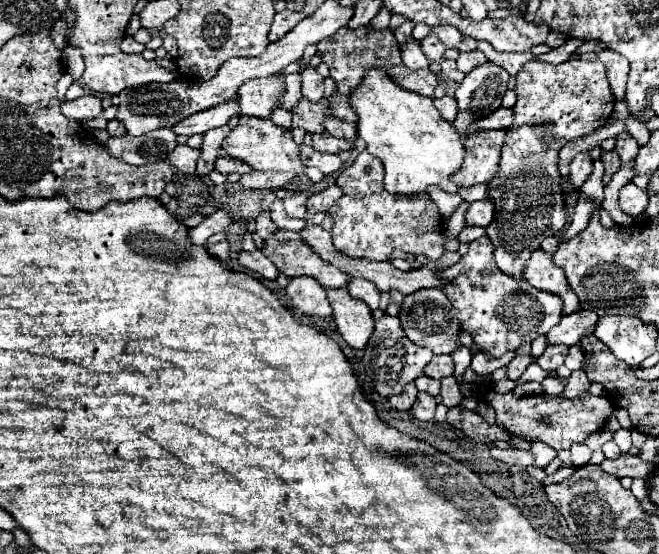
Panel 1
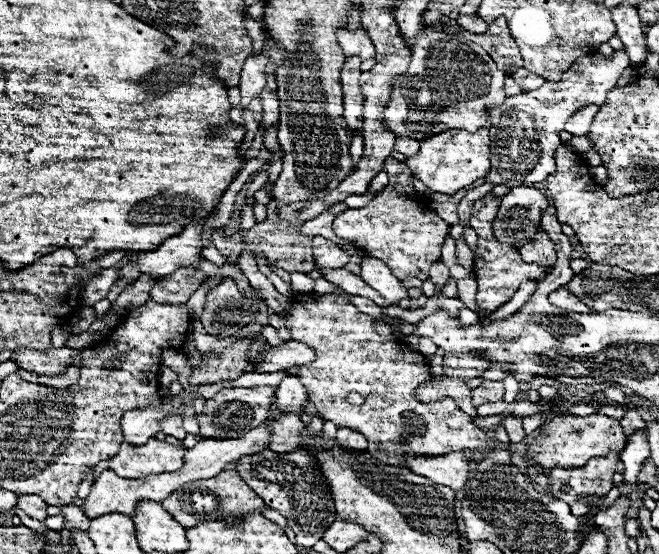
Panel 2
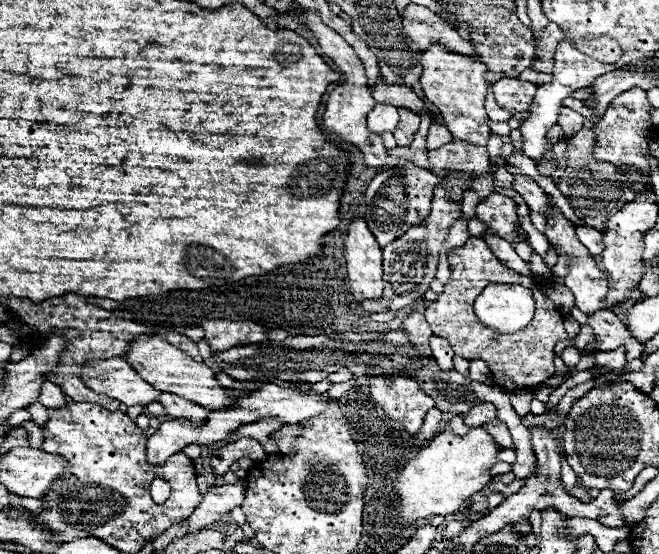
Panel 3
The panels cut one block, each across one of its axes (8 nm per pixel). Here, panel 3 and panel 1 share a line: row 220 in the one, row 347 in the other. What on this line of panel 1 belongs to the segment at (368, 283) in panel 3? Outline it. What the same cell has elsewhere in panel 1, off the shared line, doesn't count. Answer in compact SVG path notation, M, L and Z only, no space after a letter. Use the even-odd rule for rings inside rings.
M346 288L326 290L328 300L332 304L332 318L336 322L338 332L352 348L364 348L374 330L372 310L364 306L364 302L354 300Z

